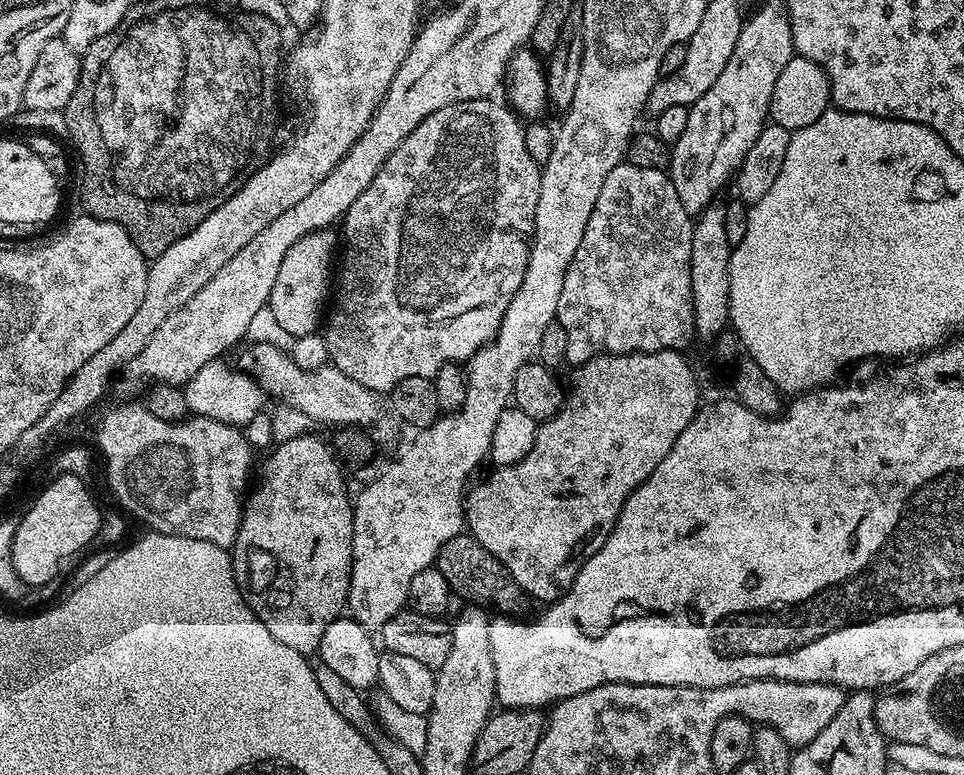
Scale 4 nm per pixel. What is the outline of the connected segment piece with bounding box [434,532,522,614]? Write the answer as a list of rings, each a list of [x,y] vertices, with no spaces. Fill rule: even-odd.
[[[461,532],[452,539],[448,539],[443,544],[442,550],[436,556],[434,565],[439,573],[446,579],[450,586],[453,595],[457,599],[464,599],[465,603],[475,607],[483,607],[502,614],[514,614],[520,604],[520,596],[522,597],[522,590],[516,584],[516,580],[505,570],[504,564],[498,562],[496,558],[482,546],[471,534]]]

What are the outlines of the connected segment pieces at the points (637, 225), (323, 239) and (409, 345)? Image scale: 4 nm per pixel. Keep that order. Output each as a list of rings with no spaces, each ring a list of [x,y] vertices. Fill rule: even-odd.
[[[622,162],[607,175],[602,184],[601,193],[591,211],[590,220],[582,234],[582,242],[578,242],[578,250],[574,250],[574,258],[566,270],[566,278],[562,282],[562,295],[558,297],[558,310],[555,323],[566,330],[567,363],[579,366],[587,362],[591,356],[611,354],[613,352],[657,352],[663,348],[687,349],[688,339],[694,336],[694,317],[692,315],[692,283],[690,282],[690,250],[692,249],[693,217],[685,209],[678,192],[674,189],[671,175],[667,171],[643,169],[627,162]]]
[[[332,230],[308,232],[286,250],[286,258],[282,258],[282,266],[278,266],[278,278],[274,281],[267,307],[272,308],[278,325],[288,338],[305,336],[321,327],[324,299],[330,296],[328,267],[332,264],[332,255],[338,252],[338,236],[334,233]]]
[[[492,98],[487,100],[467,100],[466,102],[458,102],[454,106],[442,106],[442,110],[434,110],[434,114],[430,114],[430,118],[423,120],[421,124],[400,143],[398,150],[394,150],[394,154],[390,154],[390,158],[386,158],[382,170],[378,170],[378,174],[374,174],[374,182],[370,182],[370,186],[366,186],[366,190],[362,190],[361,196],[354,201],[354,206],[350,206],[348,213],[342,217],[342,225],[344,224],[344,236],[342,232],[342,256],[344,252],[344,261],[340,264],[340,285],[338,285],[337,288],[335,285],[334,300],[336,296],[336,305],[333,306],[332,313],[330,313],[331,308],[327,313],[326,323],[322,328],[322,335],[328,347],[328,359],[331,367],[342,370],[342,374],[346,374],[346,378],[354,378],[354,382],[358,382],[378,394],[390,393],[392,388],[398,386],[403,379],[418,378],[419,376],[432,378],[435,377],[436,371],[442,366],[446,366],[447,364],[460,364],[461,362],[471,360],[473,354],[475,354],[481,346],[490,343],[496,336],[496,331],[500,329],[500,323],[506,314],[506,306],[510,306],[510,298],[514,298],[514,294],[522,282],[522,274],[528,261],[532,228],[536,224],[534,222],[534,214],[538,206],[542,168],[541,165],[534,162],[534,158],[530,158],[530,153],[526,150],[526,138],[524,137],[525,125],[522,123],[521,117],[517,116],[511,107],[505,106],[503,103],[501,103],[502,105],[495,104],[496,102],[497,101]]]

